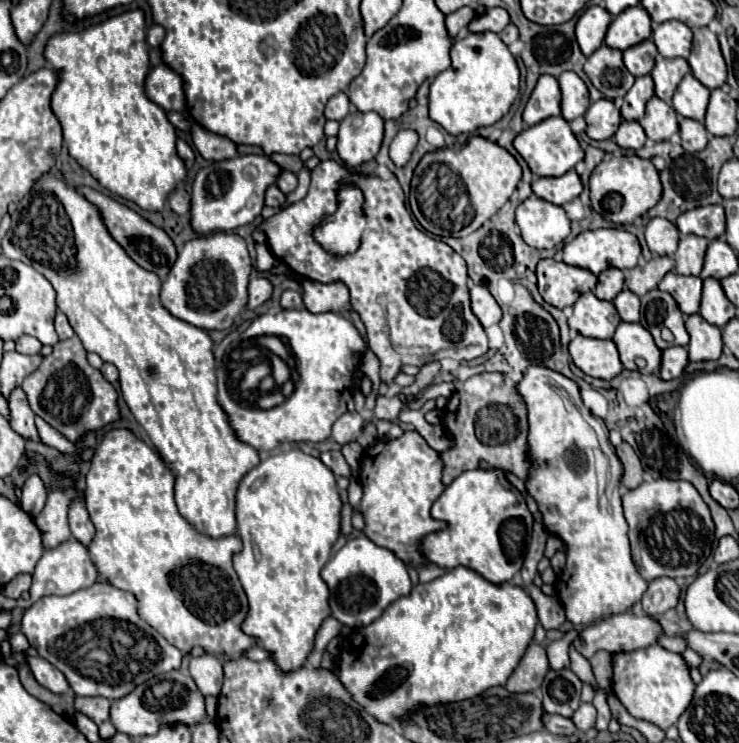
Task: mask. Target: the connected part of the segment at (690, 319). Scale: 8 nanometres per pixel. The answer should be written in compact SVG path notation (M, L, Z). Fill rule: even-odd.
M687 315L685 327L691 335L691 343L687 345L689 351L689 361L711 361L719 359L723 341L721 341L721 331L717 325L707 323L701 315Z

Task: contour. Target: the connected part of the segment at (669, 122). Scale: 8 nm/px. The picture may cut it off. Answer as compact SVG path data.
M651 97L647 103L647 111L641 121L641 127L645 129L649 139L669 141L679 131L677 113L669 103L659 101L659 97Z

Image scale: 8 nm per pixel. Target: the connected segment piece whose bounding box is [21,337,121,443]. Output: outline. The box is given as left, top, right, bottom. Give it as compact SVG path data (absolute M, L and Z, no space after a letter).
M79 337L59 341L53 347L53 353L43 359L41 367L21 385L31 411L45 419L71 443L79 443L87 433L97 433L109 423L121 419L115 387L101 375L99 369L93 369L87 363L85 355L87 351L83 349Z

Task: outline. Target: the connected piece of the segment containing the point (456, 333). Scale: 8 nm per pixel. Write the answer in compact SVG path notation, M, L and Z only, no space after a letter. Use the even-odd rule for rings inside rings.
M333 159L321 161L311 171L311 185L309 193L303 201L291 205L289 209L281 209L271 219L265 219L259 229L267 233L267 241L271 251L279 261L283 261L291 271L295 271L301 277L331 283L341 279L349 287L351 295L351 307L361 315L361 321L367 329L367 343L369 349L379 357L381 361L381 381L387 385L393 383L393 377L399 373L401 365L425 365L431 361L433 353L445 347L453 349L465 349L469 345L477 345L477 357L487 353L487 335L479 323L479 319L471 311L469 303L469 287L467 287L467 263L465 259L453 251L447 243L437 241L423 231L419 231L405 207L405 195L395 175L391 179L381 179L377 175L367 177L353 173L339 165ZM341 185L357 185L363 193L363 217L365 227L361 235L359 249L355 253L347 253L343 257L335 257L333 253L327 253L313 237L315 225L323 221L323 217L335 213L337 209L337 189Z

